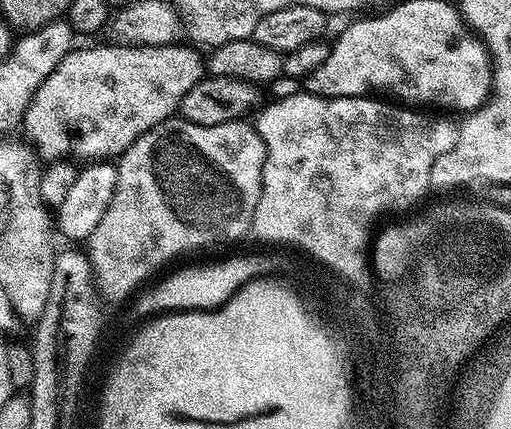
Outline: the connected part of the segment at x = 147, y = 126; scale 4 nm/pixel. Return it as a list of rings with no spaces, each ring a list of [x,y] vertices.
[[[175,42],[168,46],[158,47],[130,47],[127,45],[111,45],[112,47],[77,46],[66,57],[62,57],[62,61],[56,66],[54,73],[50,73],[50,77],[46,77],[46,81],[42,81],[42,85],[38,85],[38,91],[34,93],[34,97],[24,113],[22,132],[24,131],[25,136],[23,136],[23,138],[30,144],[32,151],[44,161],[74,161],[72,159],[108,161],[113,157],[123,155],[130,145],[134,145],[134,141],[138,137],[142,137],[142,133],[154,129],[154,125],[165,123],[166,120],[173,118],[180,110],[182,97],[186,97],[186,93],[190,93],[190,89],[194,89],[194,85],[198,85],[198,81],[205,78],[205,56],[203,54],[200,56],[199,53],[195,51],[195,49],[197,50],[195,46],[192,46],[192,48],[182,47],[181,45],[182,44]]]

